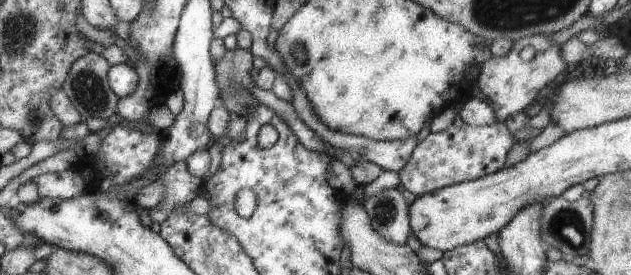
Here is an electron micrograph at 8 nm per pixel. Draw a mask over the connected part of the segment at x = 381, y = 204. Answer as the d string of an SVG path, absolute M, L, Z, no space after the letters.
M386 189L383 192L371 196L367 201L363 200L362 205L365 207L371 226L375 232L378 232L385 240L396 245L405 245L412 234L409 218L410 201L405 200L404 193L396 189Z

